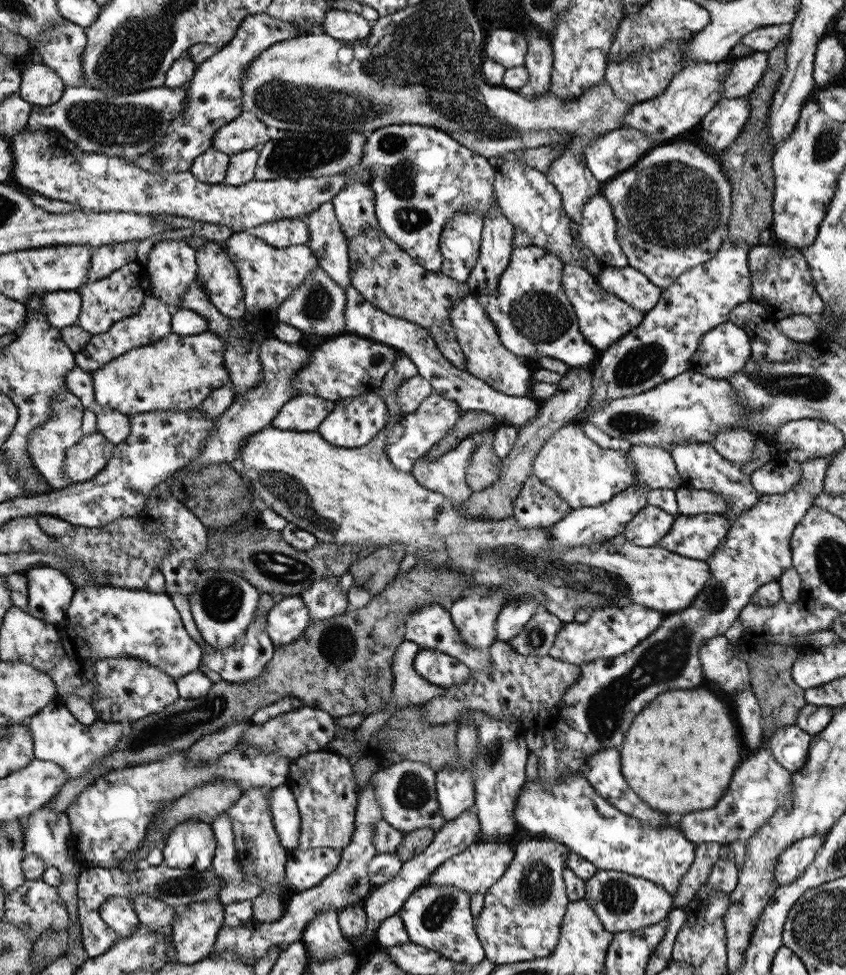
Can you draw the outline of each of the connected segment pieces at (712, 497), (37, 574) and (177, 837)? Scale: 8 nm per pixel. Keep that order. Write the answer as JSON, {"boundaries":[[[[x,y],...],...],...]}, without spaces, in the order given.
{"boundaries":[[[[680,486],[675,489],[679,515],[722,514],[730,508],[729,500],[709,490]]],[[[43,564],[26,570],[24,574],[29,584],[26,610],[52,626],[67,620],[69,606],[77,590],[68,575]]],[[[191,821],[176,825],[165,840],[163,865],[180,870],[206,870],[216,857],[217,837],[210,823]]]]}

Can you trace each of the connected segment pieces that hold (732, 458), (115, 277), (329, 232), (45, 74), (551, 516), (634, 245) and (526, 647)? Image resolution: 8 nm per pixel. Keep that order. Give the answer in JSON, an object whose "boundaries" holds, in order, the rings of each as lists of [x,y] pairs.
{"boundaries":[[[[727,428],[715,438],[713,447],[730,462],[742,466],[754,456],[758,435],[742,428]]],[[[136,259],[101,280],[82,285],[78,292],[84,304],[77,324],[86,332],[98,335],[105,333],[118,321],[139,314],[146,298],[150,296],[150,277],[147,266]]],[[[320,204],[314,212],[306,216],[313,238],[307,246],[312,248],[320,260],[320,269],[329,272],[330,278],[342,287],[350,285],[350,259],[346,236],[338,222],[333,204]]],[[[30,62],[22,70],[19,95],[32,105],[45,107],[61,100],[65,92],[64,79],[53,67]]],[[[534,474],[527,476],[513,505],[513,518],[526,529],[549,529],[571,510],[560,493]]],[[[669,141],[668,143],[659,144],[654,146],[652,150],[646,153],[636,164],[633,164],[630,168],[623,170],[611,179],[608,179],[601,184],[602,195],[606,197],[606,200],[611,204],[612,212],[616,217],[616,239],[622,248],[622,251],[626,254],[629,261],[629,266],[642,272],[648,278],[650,283],[659,286],[660,288],[666,288],[671,284],[674,284],[676,280],[684,273],[688,272],[696,266],[704,264],[704,262],[710,261],[710,258],[715,258],[718,250],[722,247],[723,242],[728,235],[729,218],[731,213],[731,186],[728,179],[723,173],[721,164],[717,159],[717,154],[708,152],[699,143],[686,143],[683,141]]],[[[540,610],[523,626],[509,645],[522,656],[546,656],[564,623],[552,613]]]]}

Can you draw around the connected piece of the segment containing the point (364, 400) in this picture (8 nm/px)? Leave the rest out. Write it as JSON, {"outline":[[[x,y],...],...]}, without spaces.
{"outline":[[[371,389],[364,394],[340,399],[335,403],[336,408],[322,421],[320,428],[316,430],[322,438],[327,439],[334,446],[353,449],[368,445],[385,427],[390,416],[382,396]]]}

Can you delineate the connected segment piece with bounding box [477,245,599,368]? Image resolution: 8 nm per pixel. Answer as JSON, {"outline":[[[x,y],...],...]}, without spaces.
{"outline":[[[516,247],[496,292],[490,296],[478,295],[478,303],[486,309],[486,315],[497,328],[500,342],[510,352],[526,361],[551,356],[568,367],[593,368],[592,362],[596,358],[598,361],[599,351],[580,332],[576,314],[562,288],[563,266],[560,258],[544,248]]]}

